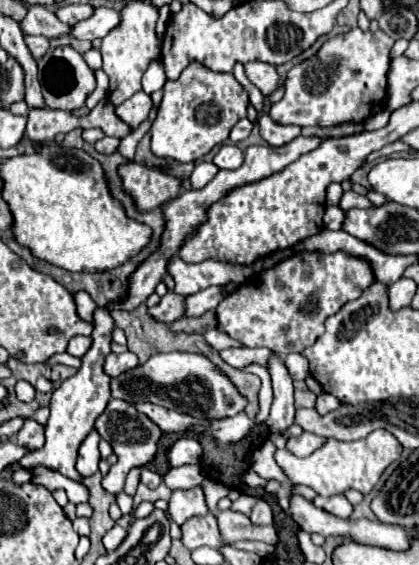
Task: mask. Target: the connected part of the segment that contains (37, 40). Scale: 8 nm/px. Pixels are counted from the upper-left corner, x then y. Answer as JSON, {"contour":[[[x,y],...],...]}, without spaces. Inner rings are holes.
{"contour":[[[24,36],[24,42],[28,44],[28,48],[36,60],[40,60],[48,50],[48,38],[44,38],[44,36]]]}

